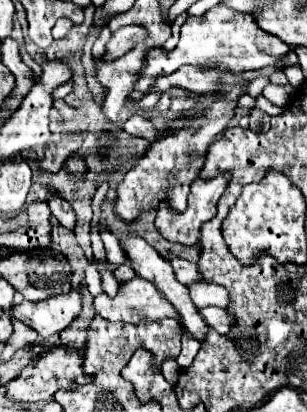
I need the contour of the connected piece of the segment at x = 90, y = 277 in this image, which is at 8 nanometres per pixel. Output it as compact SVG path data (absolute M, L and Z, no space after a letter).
M92 265L85 272L85 281L92 296L95 297L103 291L101 287L101 275Z

